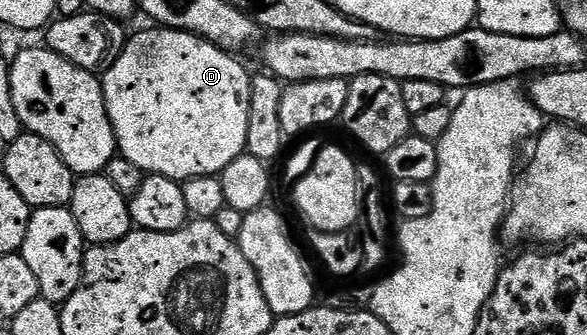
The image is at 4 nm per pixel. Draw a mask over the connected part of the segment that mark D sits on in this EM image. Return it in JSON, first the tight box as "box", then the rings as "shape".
{"box":[102,28,253,184],"shape":[[[148,28],[141,34],[136,34],[124,43],[124,51],[114,60],[111,68],[103,71],[102,85],[104,87],[104,103],[110,116],[110,124],[116,133],[116,144],[119,153],[130,164],[138,164],[138,168],[144,170],[145,175],[161,174],[167,178],[173,178],[175,182],[183,184],[188,178],[198,176],[219,176],[235,158],[240,157],[246,150],[246,124],[250,120],[250,92],[252,91],[253,75],[239,62],[239,57],[233,56],[227,50],[220,50],[213,42],[207,42],[198,34],[187,34],[181,30],[166,30],[163,28]]]}

